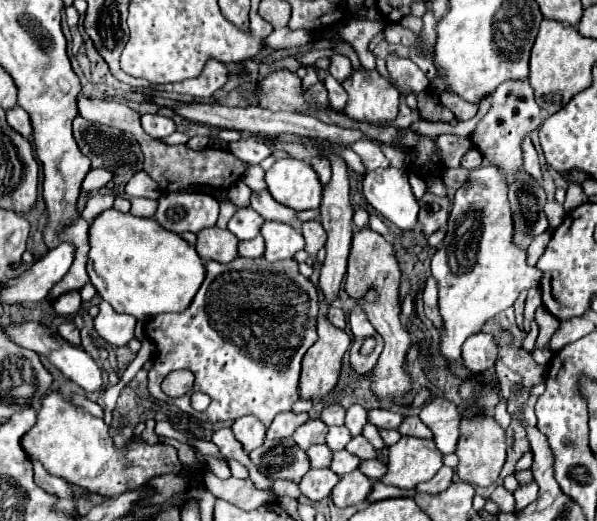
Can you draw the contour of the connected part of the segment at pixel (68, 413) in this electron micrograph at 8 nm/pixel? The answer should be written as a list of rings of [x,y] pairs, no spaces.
[[[58,393],[44,397],[37,419],[36,425],[22,437],[21,443],[26,454],[32,461],[40,461],[50,475],[58,475],[68,483],[92,493],[114,497],[142,487],[154,479],[154,475],[182,471],[174,447],[162,443],[148,445],[144,441],[130,439],[130,451],[124,447],[118,449],[110,435],[110,425],[80,409],[74,409]]]

